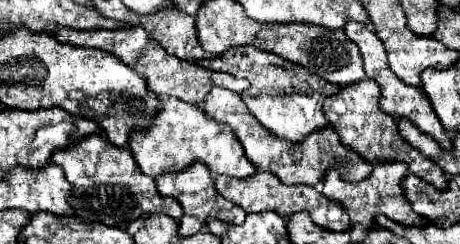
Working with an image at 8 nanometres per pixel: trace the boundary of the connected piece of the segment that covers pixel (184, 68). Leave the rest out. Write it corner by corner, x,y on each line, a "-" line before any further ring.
57,27
53,35
61,43
111,51
123,63
131,65
141,77
145,77
149,91
153,91
157,95
171,95
181,101
201,105
213,87
213,83
211,83
213,71
209,71
207,67
199,67
195,63
183,61
183,59
175,59
175,55
167,55
167,51
163,51
163,47
159,47
159,43
155,43
155,39
151,39
143,27
123,27
123,29
113,29
113,31
107,31
107,29
77,31
77,29
67,29
67,27

